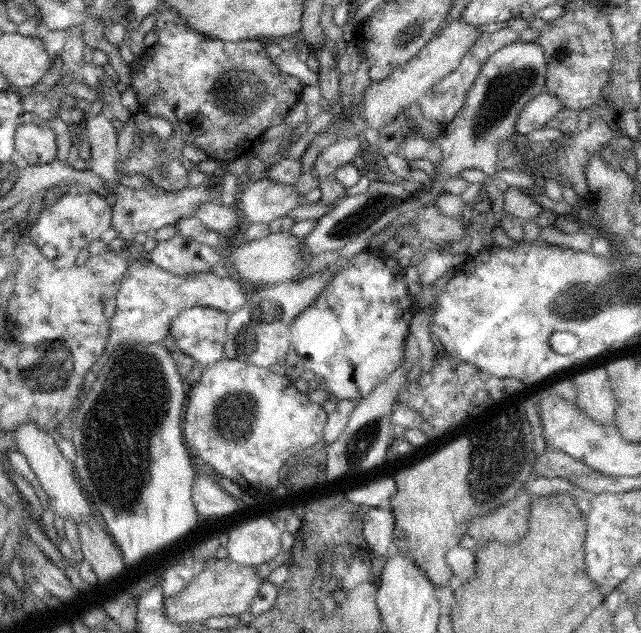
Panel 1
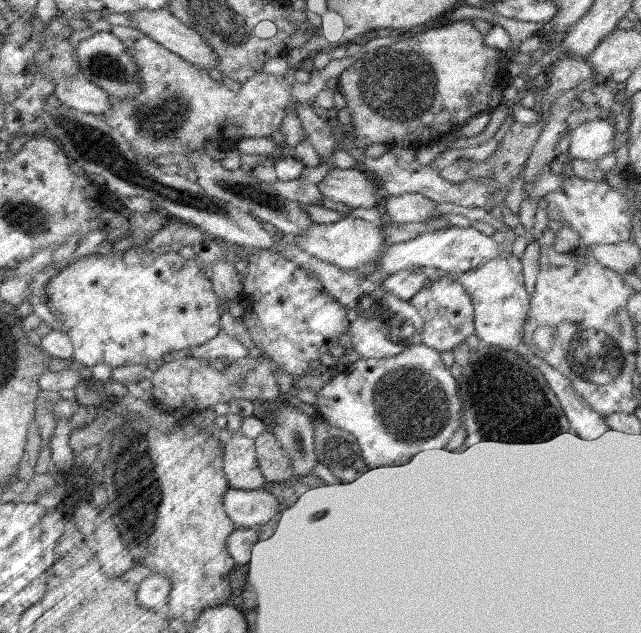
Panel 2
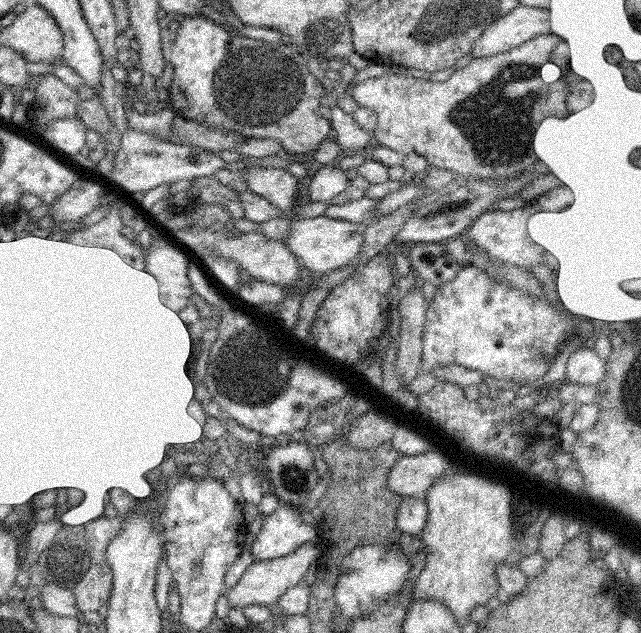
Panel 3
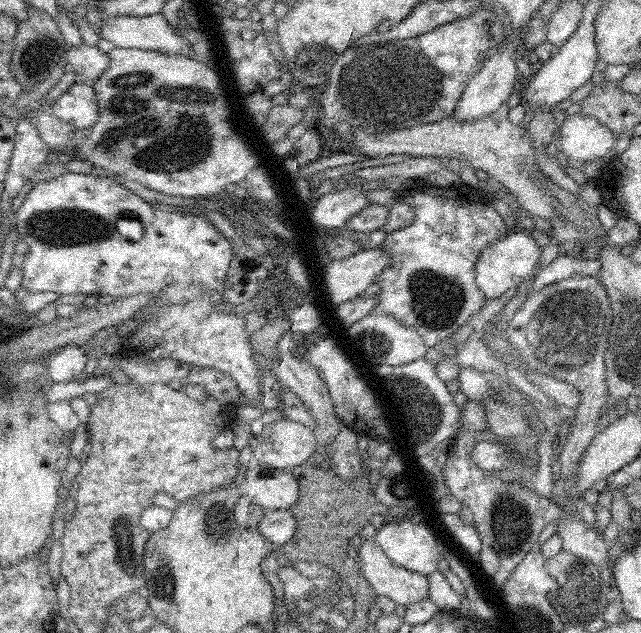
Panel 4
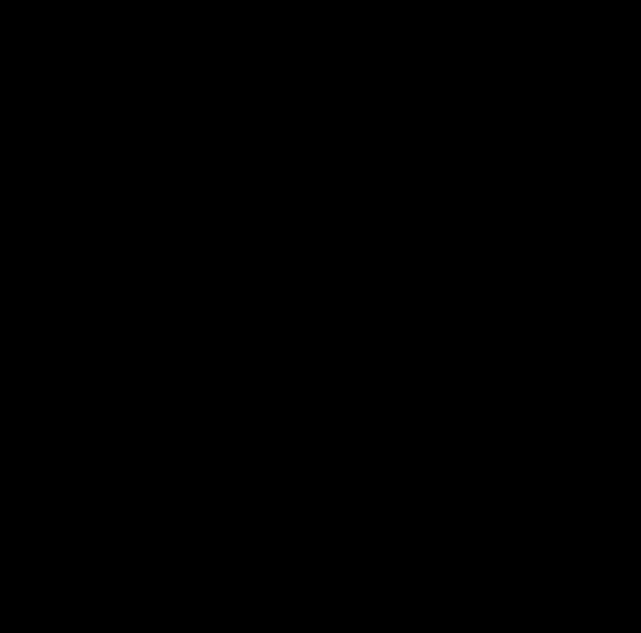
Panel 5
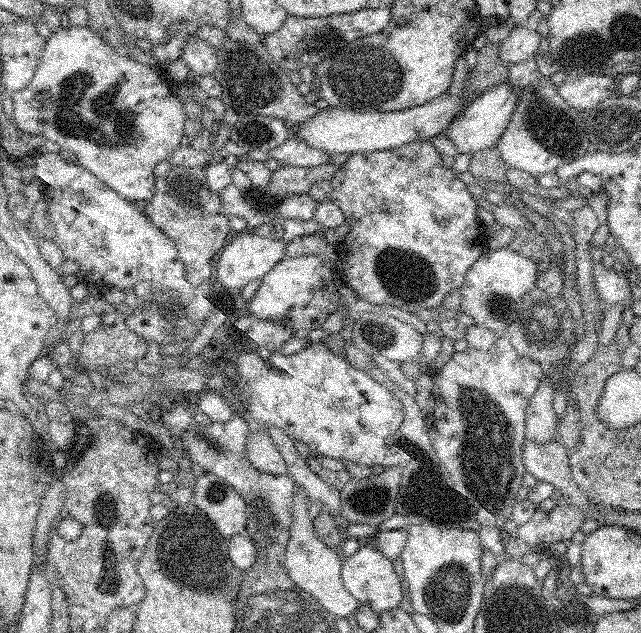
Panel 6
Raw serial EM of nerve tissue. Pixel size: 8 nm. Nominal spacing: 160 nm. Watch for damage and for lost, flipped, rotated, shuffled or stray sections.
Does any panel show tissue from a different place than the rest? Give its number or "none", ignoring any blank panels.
none

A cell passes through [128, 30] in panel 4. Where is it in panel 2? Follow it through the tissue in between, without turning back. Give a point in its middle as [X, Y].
[159, 26]

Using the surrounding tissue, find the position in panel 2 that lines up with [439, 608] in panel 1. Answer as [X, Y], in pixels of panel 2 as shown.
[193, 624]

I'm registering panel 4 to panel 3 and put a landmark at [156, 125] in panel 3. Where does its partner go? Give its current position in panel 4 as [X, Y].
[502, 124]

